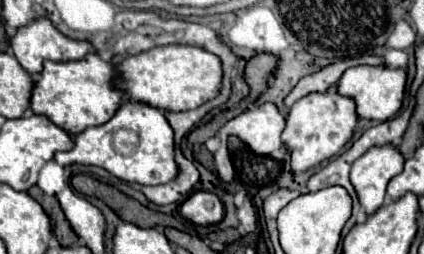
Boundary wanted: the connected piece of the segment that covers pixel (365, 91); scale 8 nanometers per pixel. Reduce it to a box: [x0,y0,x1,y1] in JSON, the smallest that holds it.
[337,66,407,120]

